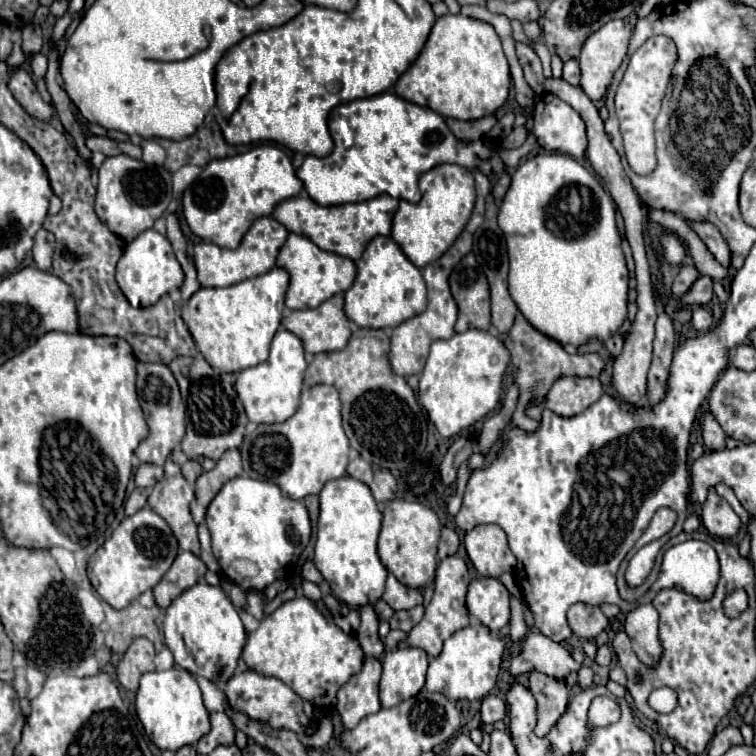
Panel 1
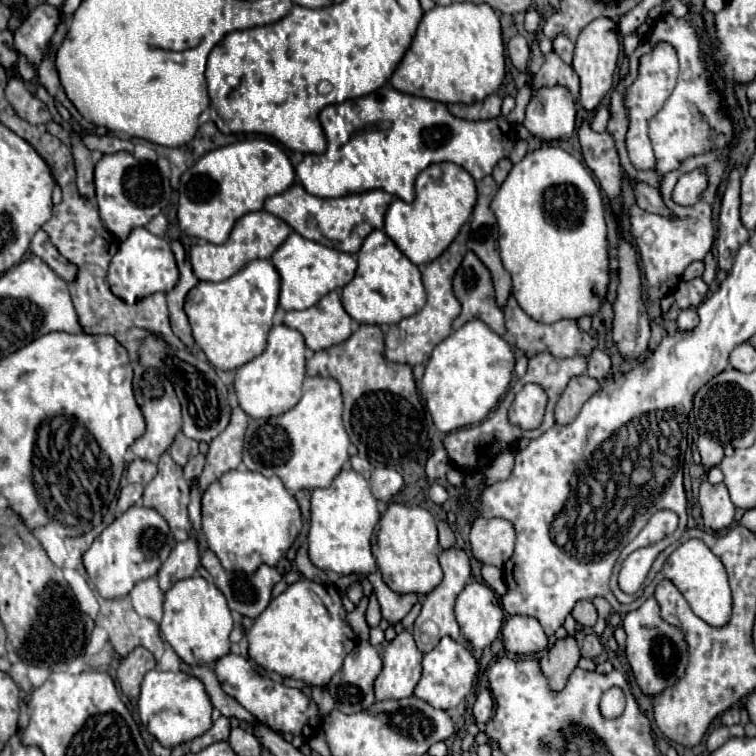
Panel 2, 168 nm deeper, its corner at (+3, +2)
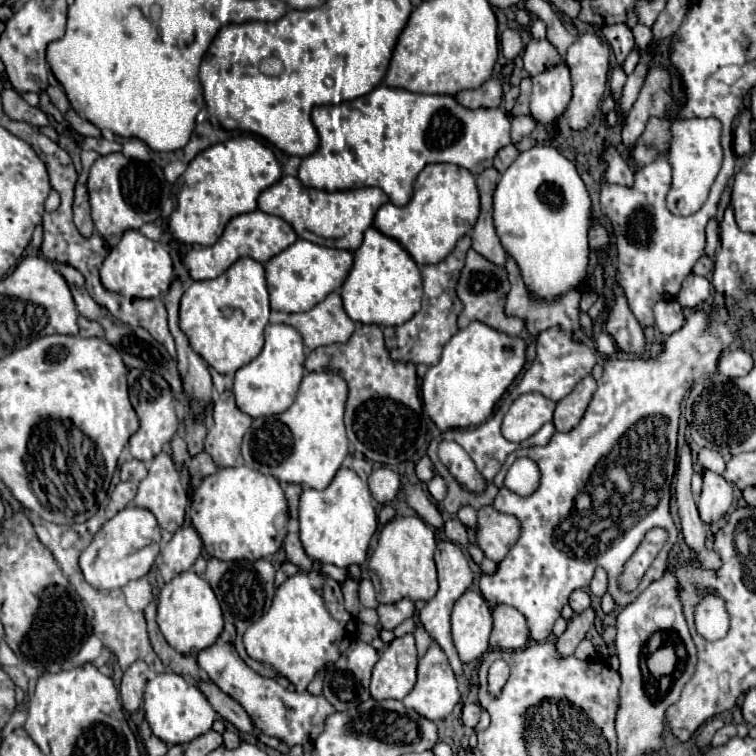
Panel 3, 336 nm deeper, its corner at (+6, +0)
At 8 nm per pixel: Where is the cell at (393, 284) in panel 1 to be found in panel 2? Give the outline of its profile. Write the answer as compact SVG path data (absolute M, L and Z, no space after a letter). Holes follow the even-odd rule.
M373 231L365 237L357 253L357 261L359 267L355 277L343 287L343 307L355 321L391 325L419 313L425 307L427 297L419 267L411 263L383 231Z

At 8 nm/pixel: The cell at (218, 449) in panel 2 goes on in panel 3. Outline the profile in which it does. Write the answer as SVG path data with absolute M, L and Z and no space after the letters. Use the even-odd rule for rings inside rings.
M224 391L216 401L214 401L214 409L212 409L212 425L208 429L208 437L206 437L206 453L214 459L214 463L218 467L234 467L236 459L240 455L240 443L242 437L246 433L246 429L250 427L252 417L242 413L236 403L234 403L234 395L232 391Z

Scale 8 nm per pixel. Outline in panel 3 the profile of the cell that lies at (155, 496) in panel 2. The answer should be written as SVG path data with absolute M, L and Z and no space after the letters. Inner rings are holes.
M166 451L158 453L152 459L152 463L148 467L148 477L138 485L138 493L134 497L134 505L152 511L154 517L158 519L158 525L162 529L166 529L168 533L176 533L182 527L186 505L188 505L188 493L180 485L180 473L176 471L176 467L174 467L174 463L172 463L172 459L170 459L170 455Z

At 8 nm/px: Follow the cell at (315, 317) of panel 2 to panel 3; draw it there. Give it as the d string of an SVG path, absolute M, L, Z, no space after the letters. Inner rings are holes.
M330 293L322 303L318 303L316 307L312 307L310 311L304 313L290 313L286 319L286 325L294 327L302 339L304 345L314 351L320 345L332 345L332 343L344 343L350 339L350 335L354 333L354 321L346 315L344 307L342 307L342 299L338 293Z

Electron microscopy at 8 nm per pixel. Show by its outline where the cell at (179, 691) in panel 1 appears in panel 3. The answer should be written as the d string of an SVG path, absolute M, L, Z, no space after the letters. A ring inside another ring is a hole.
M162 673L146 683L144 715L152 733L166 745L182 745L196 739L198 735L206 733L216 719L216 711L208 703L206 695L196 685L190 685L182 675L176 673Z

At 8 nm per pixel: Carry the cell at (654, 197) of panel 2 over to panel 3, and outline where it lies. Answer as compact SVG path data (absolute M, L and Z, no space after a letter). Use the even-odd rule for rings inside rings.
M614 147L604 151L604 157L610 165L606 171L606 181L616 183L616 185L624 185L624 187L632 187L634 185L634 171L628 165L628 161L622 159Z

